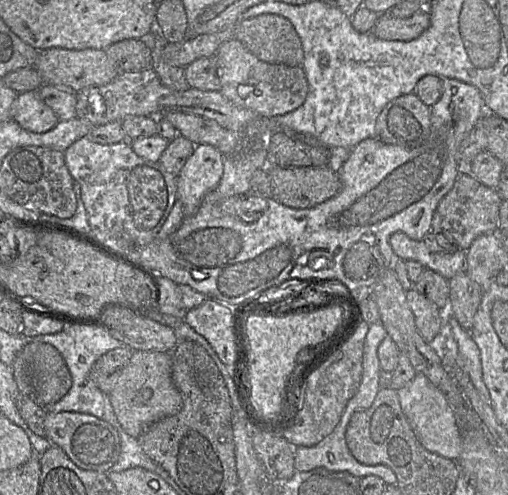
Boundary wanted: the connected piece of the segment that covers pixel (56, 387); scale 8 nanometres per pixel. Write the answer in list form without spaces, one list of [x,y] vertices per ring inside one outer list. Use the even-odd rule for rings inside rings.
[[[30,342],[20,350],[30,366],[32,397],[40,406],[51,406],[64,397],[72,378],[61,353],[45,342]]]

